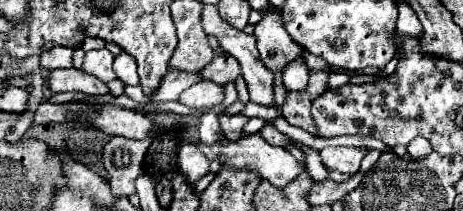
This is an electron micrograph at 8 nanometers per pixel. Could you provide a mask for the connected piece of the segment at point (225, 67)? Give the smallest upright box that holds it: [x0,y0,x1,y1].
[201,54,241,84]

